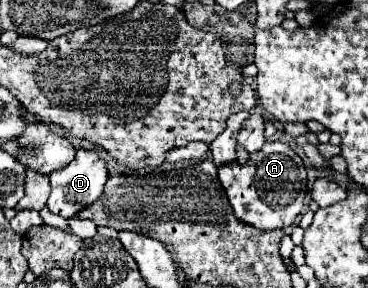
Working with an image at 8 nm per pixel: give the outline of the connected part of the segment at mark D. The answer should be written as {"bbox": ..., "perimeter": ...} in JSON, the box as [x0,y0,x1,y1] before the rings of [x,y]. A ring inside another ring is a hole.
{"bbox":[48,148,108,218],"perimeter":[[[78,148],[76,152],[76,158],[64,166],[62,170],[56,170],[50,174],[50,186],[52,186],[52,192],[50,192],[50,198],[48,198],[48,210],[52,214],[58,214],[58,216],[64,216],[64,218],[72,218],[76,216],[84,206],[92,204],[96,198],[102,196],[102,190],[104,190],[104,184],[108,180],[108,168],[106,168],[106,160],[100,158],[100,154],[96,152],[90,152],[90,150],[84,150],[84,148]]]}

